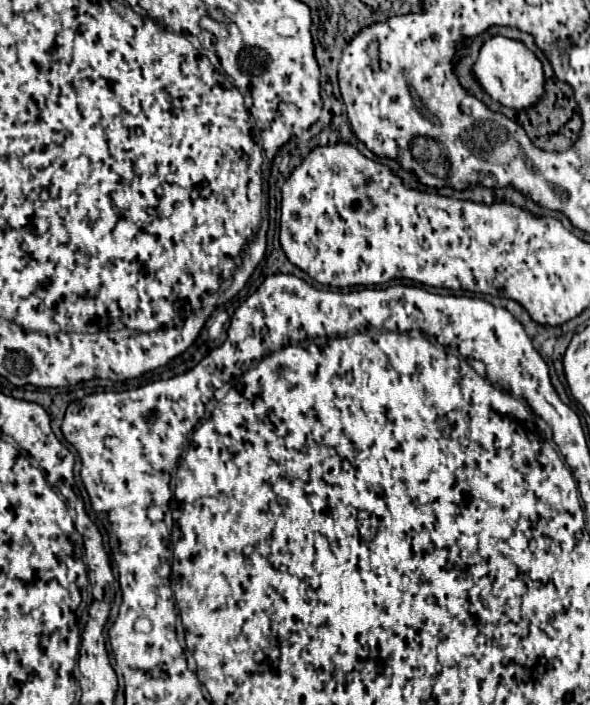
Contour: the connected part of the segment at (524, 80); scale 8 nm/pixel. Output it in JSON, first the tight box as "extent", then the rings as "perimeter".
{"extent":[475,37,543,109],"perimeter":[[[493,37],[483,43],[479,51],[479,61],[475,63],[475,75],[483,89],[499,103],[513,109],[527,109],[541,97],[543,89],[543,67],[541,61],[519,41],[505,37]]]}

